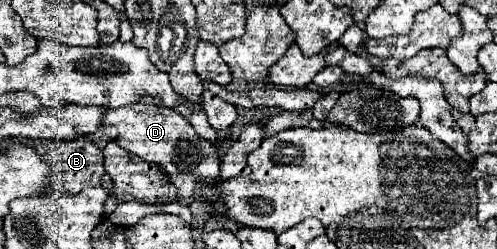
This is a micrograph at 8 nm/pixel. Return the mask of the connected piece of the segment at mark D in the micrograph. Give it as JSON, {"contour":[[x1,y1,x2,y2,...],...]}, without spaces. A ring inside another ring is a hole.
{"contour":[[134,103,122,109,104,107,102,125,114,125,118,129,118,145,130,153,136,153,144,161,162,165,162,171,168,173,178,187,180,203,190,203,200,183,214,183,220,175,220,159,214,145,202,139,190,121,184,115,174,113,174,109,146,103]]}

